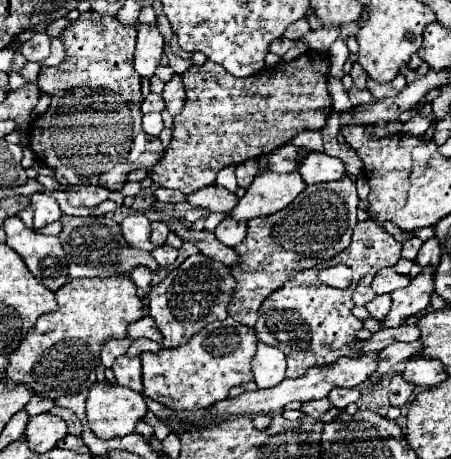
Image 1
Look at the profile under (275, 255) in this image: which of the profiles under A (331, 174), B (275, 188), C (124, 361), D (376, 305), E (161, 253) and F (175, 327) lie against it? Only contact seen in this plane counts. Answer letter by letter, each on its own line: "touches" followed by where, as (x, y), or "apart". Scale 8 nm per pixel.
A: touches (327, 181)
B: touches (257, 216)
C: apart
D: apart
E: apart
F: touches (232, 291)

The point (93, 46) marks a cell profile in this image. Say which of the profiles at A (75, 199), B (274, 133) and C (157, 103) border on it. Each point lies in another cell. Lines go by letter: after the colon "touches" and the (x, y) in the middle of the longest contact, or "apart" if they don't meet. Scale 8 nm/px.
A: touches (90, 184)
B: touches (160, 159)
C: touches (140, 106)

